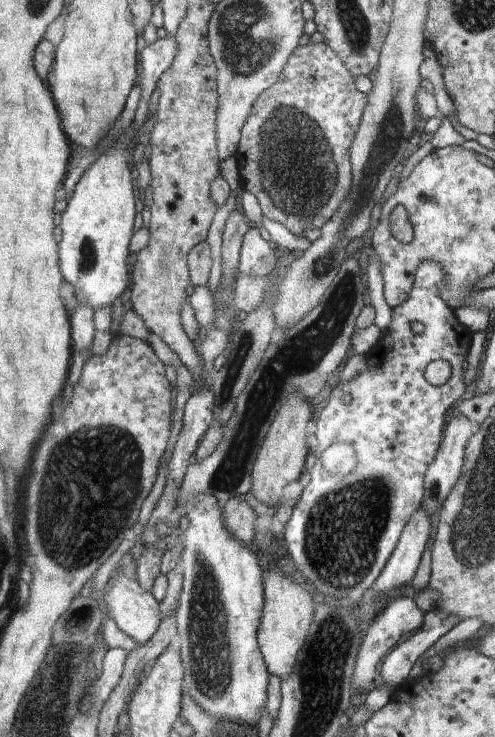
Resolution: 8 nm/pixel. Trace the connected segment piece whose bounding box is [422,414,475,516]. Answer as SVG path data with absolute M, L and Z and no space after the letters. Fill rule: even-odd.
M466 415L451 416L434 462L426 472L426 494L423 509L431 516L442 506L449 490L459 477L465 448L475 431L475 425Z

